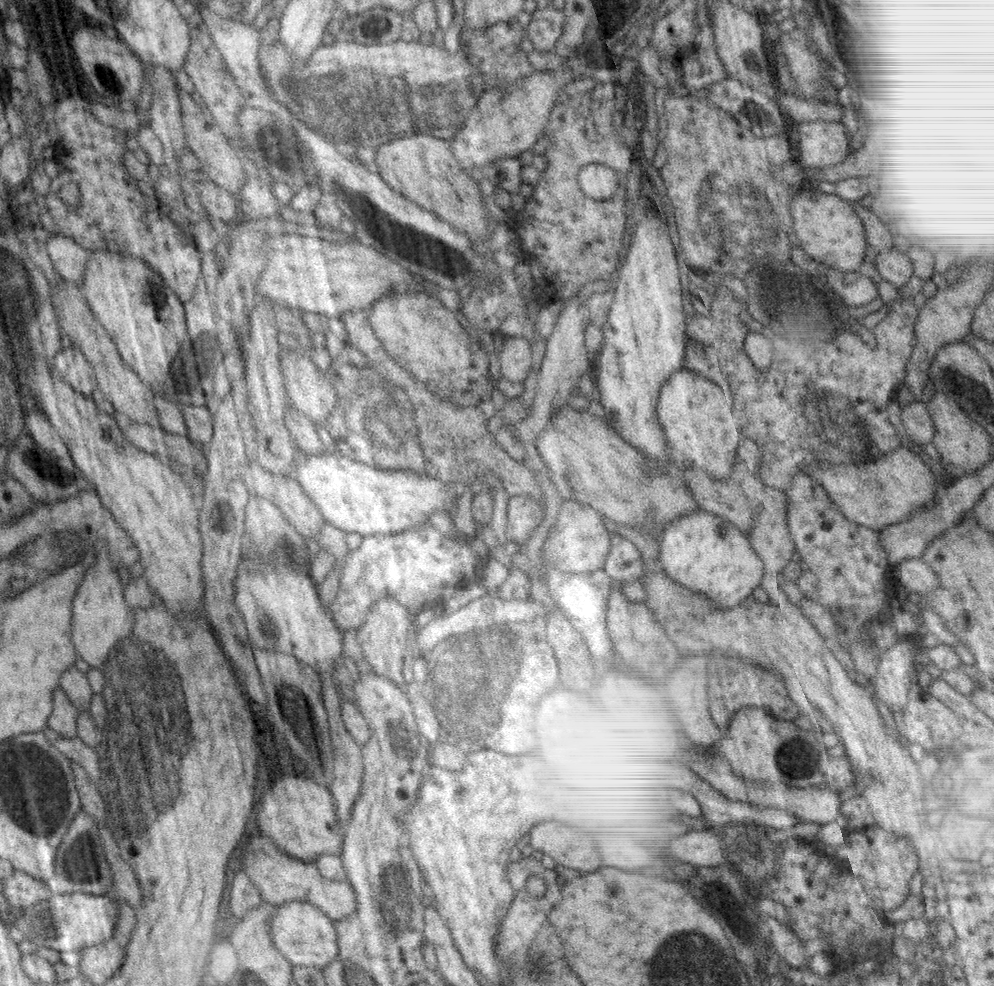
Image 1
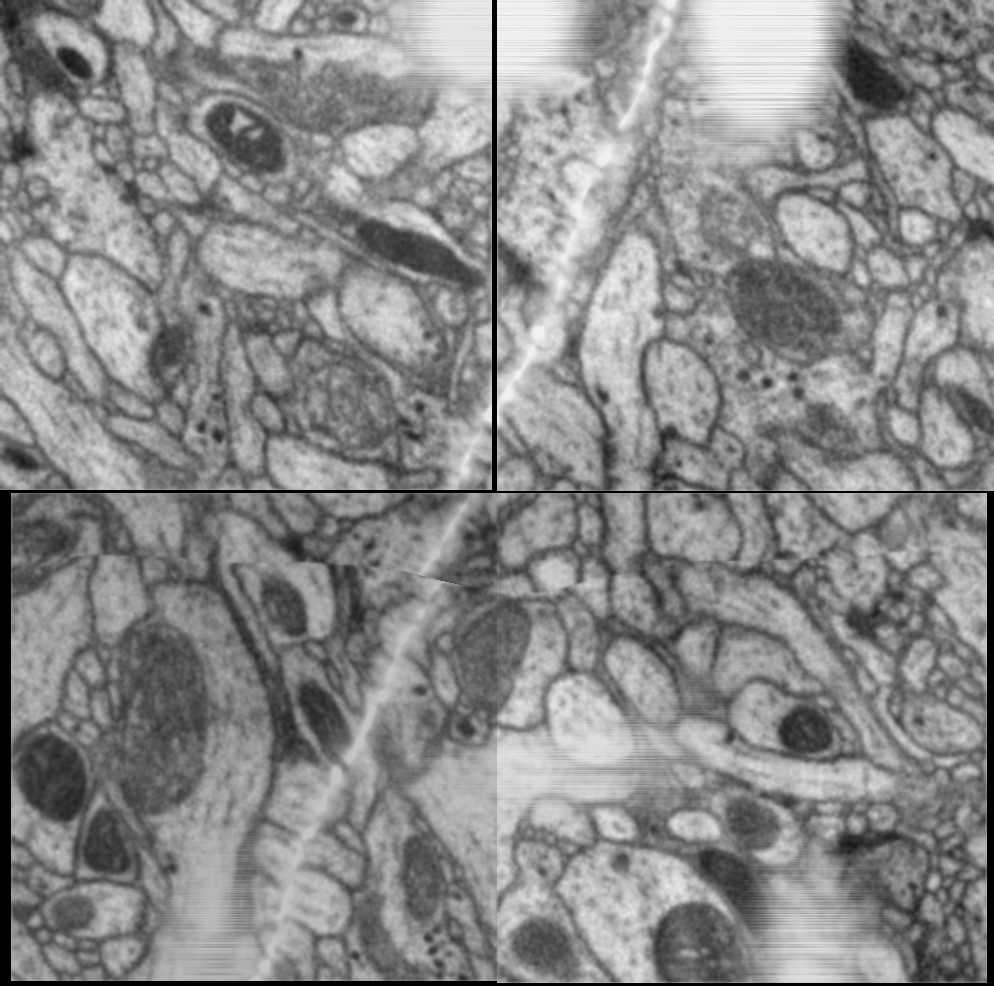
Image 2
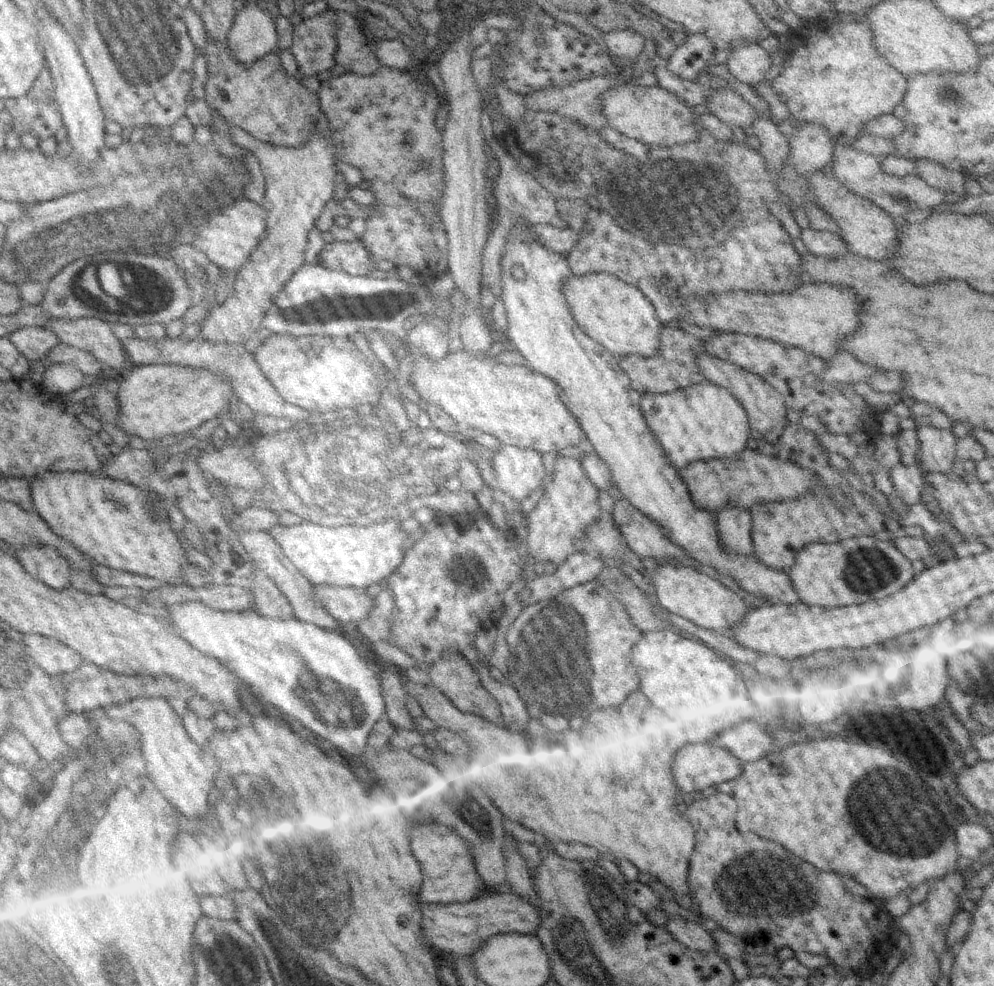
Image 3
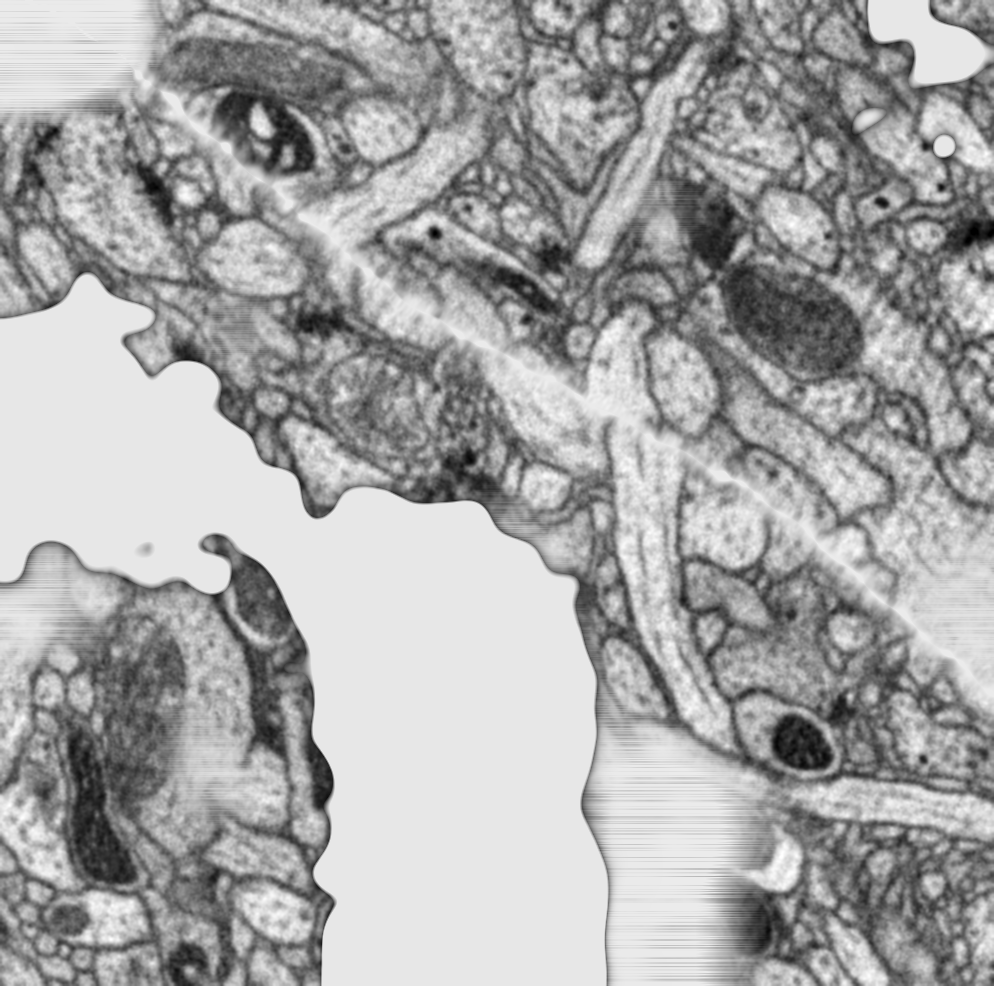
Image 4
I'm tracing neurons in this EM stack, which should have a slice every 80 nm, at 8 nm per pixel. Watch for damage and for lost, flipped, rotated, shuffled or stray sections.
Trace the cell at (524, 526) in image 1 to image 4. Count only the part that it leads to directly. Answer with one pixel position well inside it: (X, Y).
(544, 489)

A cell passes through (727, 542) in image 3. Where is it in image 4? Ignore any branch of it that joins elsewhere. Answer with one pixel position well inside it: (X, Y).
(711, 626)

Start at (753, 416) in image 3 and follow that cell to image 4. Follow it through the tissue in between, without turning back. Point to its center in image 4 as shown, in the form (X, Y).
(791, 546)

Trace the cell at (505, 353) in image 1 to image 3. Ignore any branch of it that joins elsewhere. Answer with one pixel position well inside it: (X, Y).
(429, 338)

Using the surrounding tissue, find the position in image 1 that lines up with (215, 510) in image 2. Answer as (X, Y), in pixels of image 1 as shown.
(228, 523)

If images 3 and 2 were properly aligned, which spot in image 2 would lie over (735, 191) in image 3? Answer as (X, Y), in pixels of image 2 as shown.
(845, 334)

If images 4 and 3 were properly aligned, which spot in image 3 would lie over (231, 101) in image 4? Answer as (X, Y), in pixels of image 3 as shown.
(77, 278)

